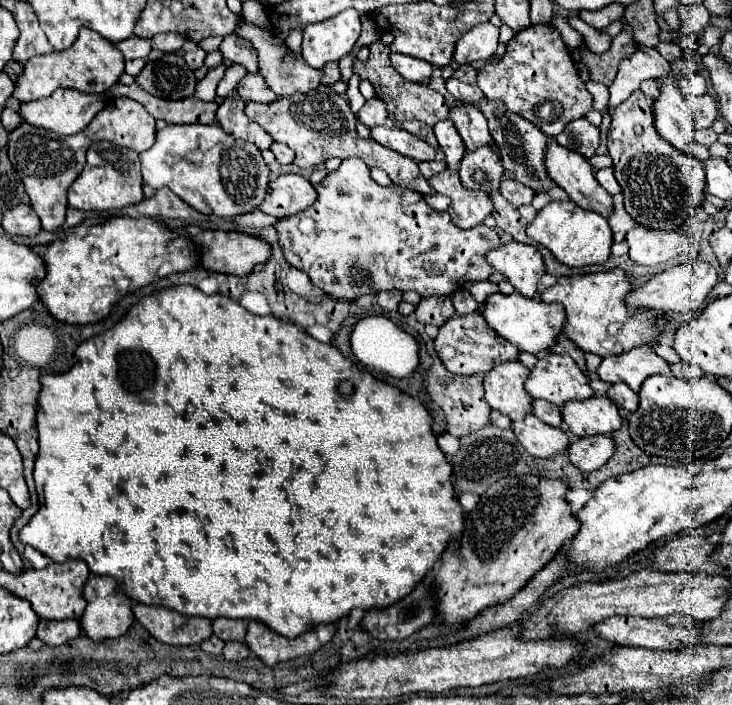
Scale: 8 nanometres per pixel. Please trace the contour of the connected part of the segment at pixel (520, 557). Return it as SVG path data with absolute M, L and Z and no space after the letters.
M538 475L508 477L488 487L478 505L464 519L462 541L448 545L442 555L442 567L434 577L440 597L438 611L448 625L468 621L476 617L484 607L510 599L528 583L528 579L538 569L542 569L556 555L558 549L562 549L576 535L580 521L574 517L570 503L566 501L568 491L570 487L562 479L544 479Z

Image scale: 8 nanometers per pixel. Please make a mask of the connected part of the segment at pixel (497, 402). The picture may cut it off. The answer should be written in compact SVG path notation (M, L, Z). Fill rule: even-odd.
M520 361L500 363L492 371L484 373L488 405L512 421L522 419L532 411L532 397L524 391L524 381L528 375L530 371Z

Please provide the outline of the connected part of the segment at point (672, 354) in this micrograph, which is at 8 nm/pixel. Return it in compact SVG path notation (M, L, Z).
M656 345L654 351L656 351L664 361L668 361L668 363L676 363L676 361L680 361L680 355L678 355L670 345Z

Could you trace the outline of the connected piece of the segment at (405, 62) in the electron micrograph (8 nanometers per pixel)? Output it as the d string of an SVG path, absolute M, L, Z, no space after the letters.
M392 53L390 61L392 61L392 67L408 81L424 83L422 79L430 79L430 75L432 75L432 65L430 63L424 63L422 59L412 59L410 55Z

